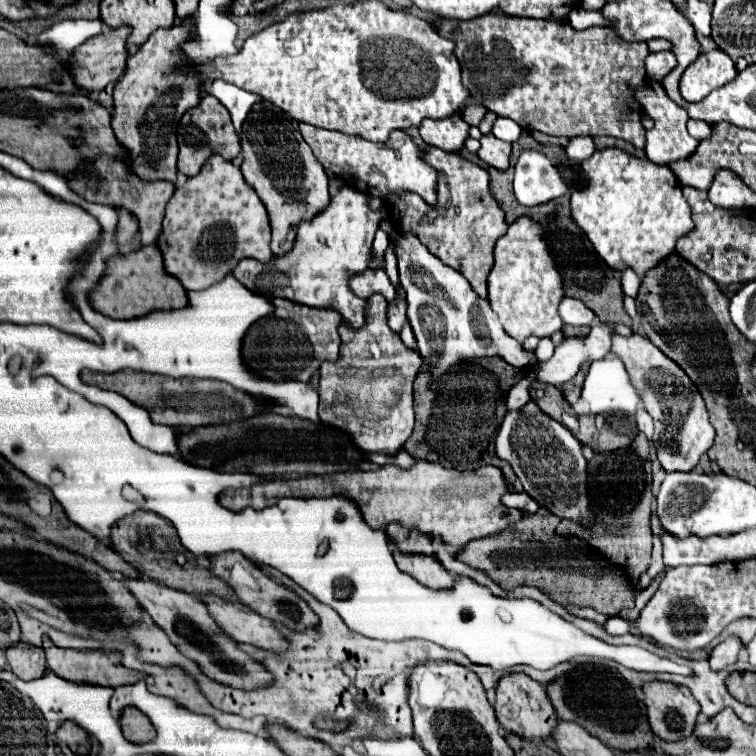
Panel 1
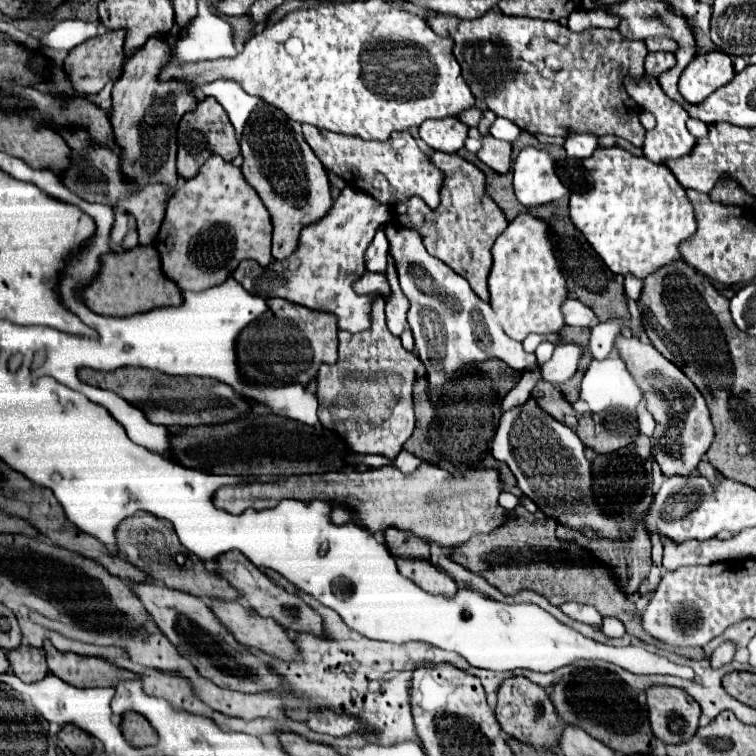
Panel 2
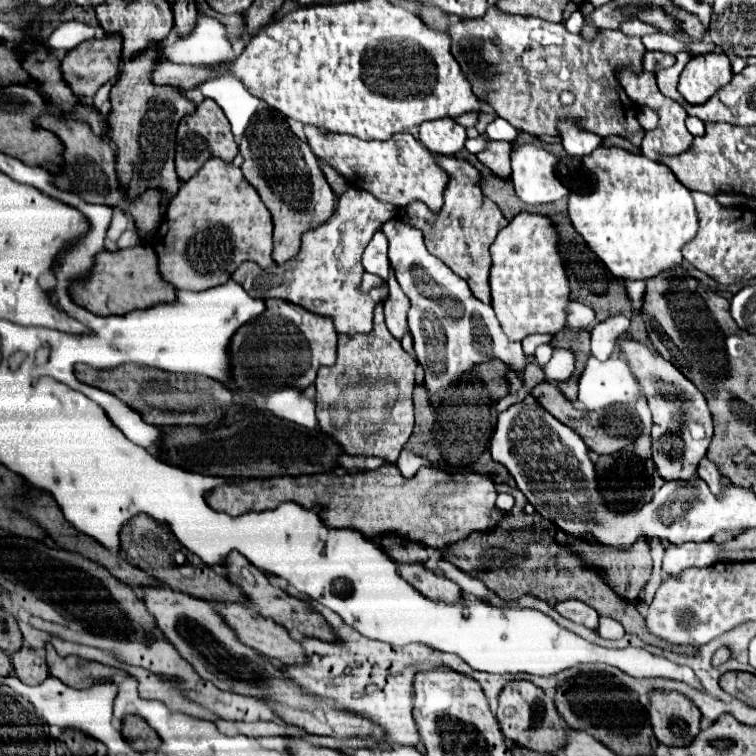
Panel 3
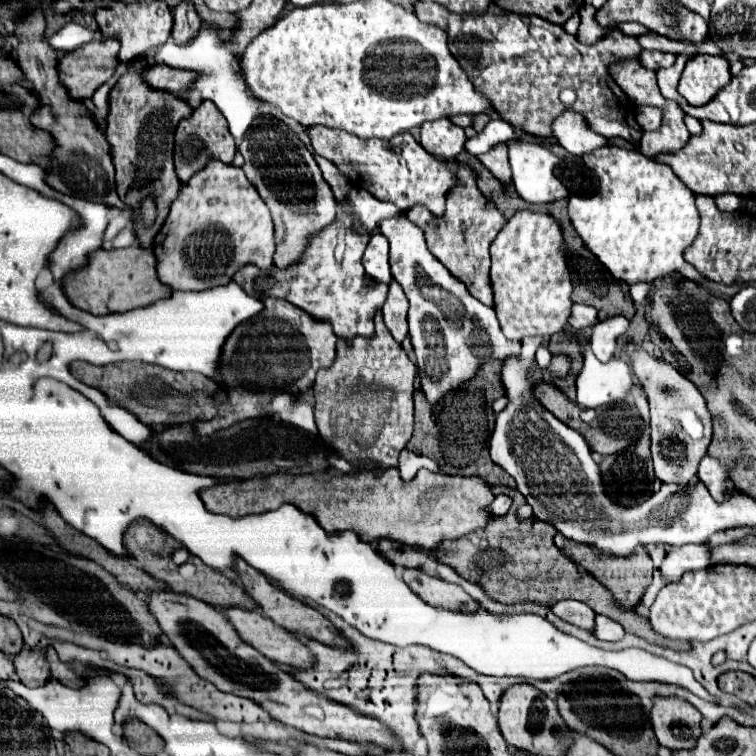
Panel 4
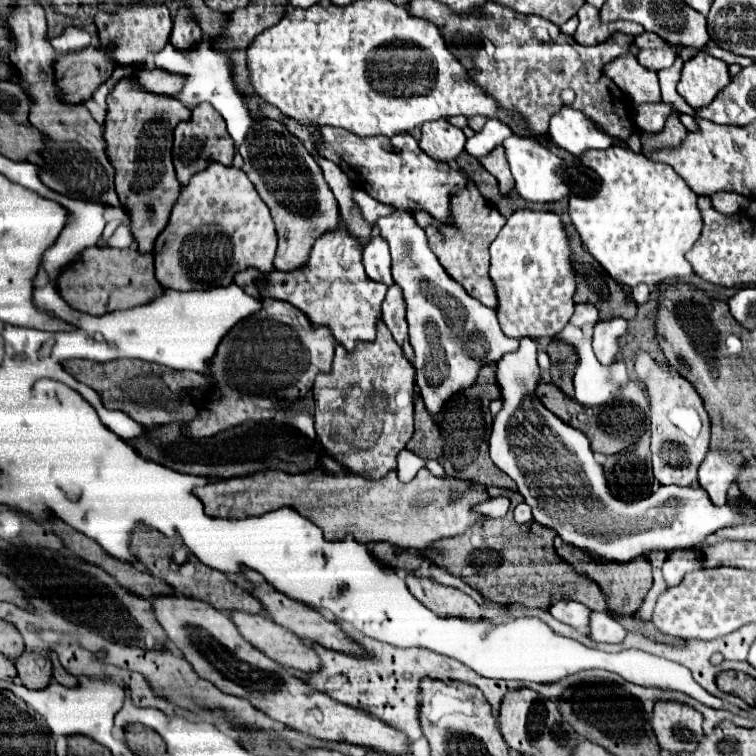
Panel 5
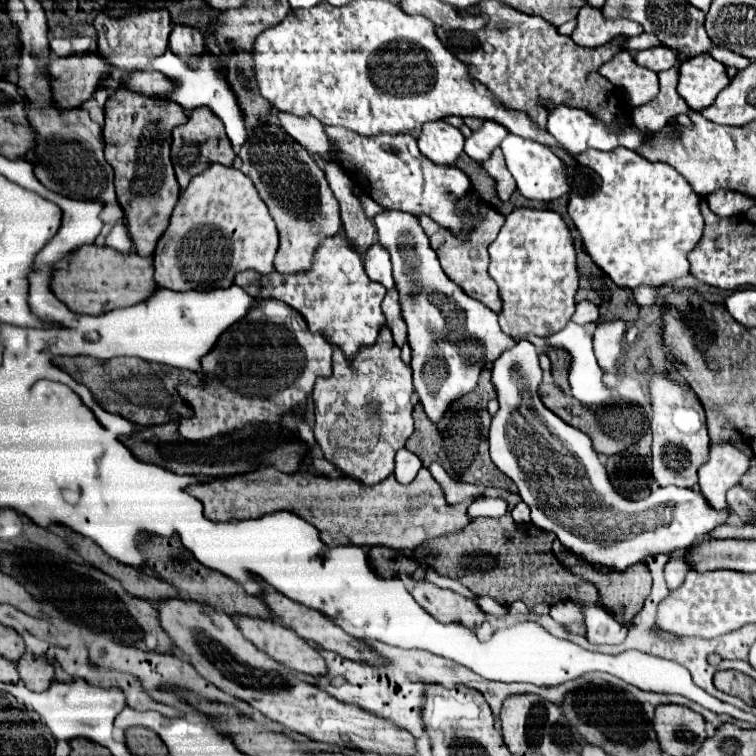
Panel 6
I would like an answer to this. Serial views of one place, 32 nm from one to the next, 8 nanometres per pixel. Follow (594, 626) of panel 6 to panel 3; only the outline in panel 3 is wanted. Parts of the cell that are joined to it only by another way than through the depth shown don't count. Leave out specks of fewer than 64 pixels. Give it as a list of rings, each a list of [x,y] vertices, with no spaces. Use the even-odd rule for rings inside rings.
[[[600,618],[600,624],[598,624],[598,634],[602,638],[608,638],[608,640],[618,640],[624,636],[624,628],[620,622],[612,620],[612,618]]]

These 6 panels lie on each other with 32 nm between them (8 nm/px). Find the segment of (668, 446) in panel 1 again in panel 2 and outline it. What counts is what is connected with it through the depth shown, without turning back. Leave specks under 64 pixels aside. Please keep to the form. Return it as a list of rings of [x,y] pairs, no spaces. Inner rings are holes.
[[[616,336],[614,350],[624,360],[628,372],[632,374],[646,400],[648,412],[656,420],[652,446],[662,472],[666,476],[692,474],[714,440],[714,426],[710,422],[710,414],[702,394],[688,380],[688,376],[684,376],[684,372],[680,372],[676,364],[666,360],[650,342],[642,342],[638,336]]]

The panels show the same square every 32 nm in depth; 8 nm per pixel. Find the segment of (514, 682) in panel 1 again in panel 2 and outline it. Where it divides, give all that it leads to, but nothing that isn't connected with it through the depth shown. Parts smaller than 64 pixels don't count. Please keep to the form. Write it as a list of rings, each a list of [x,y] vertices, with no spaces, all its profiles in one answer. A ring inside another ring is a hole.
[[[510,676],[500,684],[496,718],[508,736],[528,742],[534,748],[552,748],[554,744],[558,744],[560,730],[564,724],[564,720],[558,718],[552,702],[548,698],[548,692],[542,686],[528,680],[526,676]]]

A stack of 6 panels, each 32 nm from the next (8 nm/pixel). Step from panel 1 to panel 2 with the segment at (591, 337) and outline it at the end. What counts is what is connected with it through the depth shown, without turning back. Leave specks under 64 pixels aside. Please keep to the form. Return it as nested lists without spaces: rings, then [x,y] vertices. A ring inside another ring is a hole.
[[[608,320],[608,322],[600,322],[592,328],[590,334],[590,342],[588,342],[588,350],[592,354],[592,358],[596,360],[604,360],[614,346],[614,338],[620,334],[620,326],[624,326],[628,322],[624,320]],[[572,342],[558,344],[554,350],[554,356],[548,362],[540,364],[542,380],[546,380],[554,386],[564,384],[566,380],[570,380],[576,374],[582,354],[584,354],[584,350],[578,344],[572,344]]]

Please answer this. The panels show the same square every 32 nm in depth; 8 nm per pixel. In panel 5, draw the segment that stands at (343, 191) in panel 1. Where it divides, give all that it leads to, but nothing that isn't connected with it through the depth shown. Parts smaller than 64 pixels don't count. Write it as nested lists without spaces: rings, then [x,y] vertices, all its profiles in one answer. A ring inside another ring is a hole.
[[[354,190],[352,192],[352,200],[356,200],[356,206],[358,206],[358,212],[364,216],[364,220],[374,226],[376,220],[380,216],[390,216],[392,212],[396,212],[396,208],[388,206],[388,204],[380,204],[378,200],[374,200],[368,192],[364,190]],[[340,220],[334,232],[324,232],[312,246],[308,264],[294,272],[258,272],[256,268],[246,268],[236,272],[234,282],[250,296],[278,298],[286,300],[292,306],[300,308],[314,326],[328,326],[338,342],[346,346],[346,350],[354,350],[356,340],[374,340],[376,338],[376,320],[380,316],[380,306],[386,296],[386,286],[374,282],[366,276],[362,266],[362,250],[364,244],[352,236]]]

